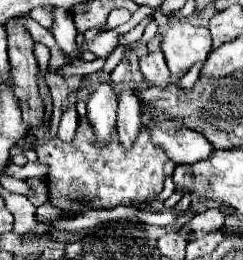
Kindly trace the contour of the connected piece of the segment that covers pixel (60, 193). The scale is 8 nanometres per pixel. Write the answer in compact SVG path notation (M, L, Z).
M141 104L141 114L145 116L145 120L141 122L137 140L133 142L133 148L129 148L129 150L121 148L121 140L119 140L117 132L109 138L109 144L97 146L95 136L93 136L93 126L89 124L87 118L79 122L75 138L71 142L63 142L57 136L49 136L49 140L43 140L41 144L37 142L33 150L37 152L39 162L47 166L47 176L45 176L47 190L49 190L49 200L47 202L53 204L63 214L87 214L89 208L91 210L109 210L109 208L117 208L117 206L135 206L135 208L139 208L141 204L147 204L147 202L155 200L163 190L163 178L173 174L175 162L171 162L165 156L165 152L153 144L153 140L151 140L151 122L171 122L173 120L173 122L179 122L183 126L183 120L171 118L165 112L157 112L149 104Z

